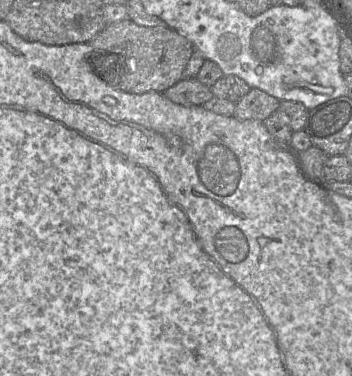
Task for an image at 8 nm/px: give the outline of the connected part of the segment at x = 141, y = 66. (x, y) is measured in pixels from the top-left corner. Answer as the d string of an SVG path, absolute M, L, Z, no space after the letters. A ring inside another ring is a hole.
M129 18L108 24L87 43L94 50L106 53L95 56L101 59L102 68L104 67L103 71L99 72L99 76L118 89L134 94L163 93L175 85L182 80L184 69L196 52L193 44L176 30L168 26L140 26ZM108 69L110 69L109 74Z

